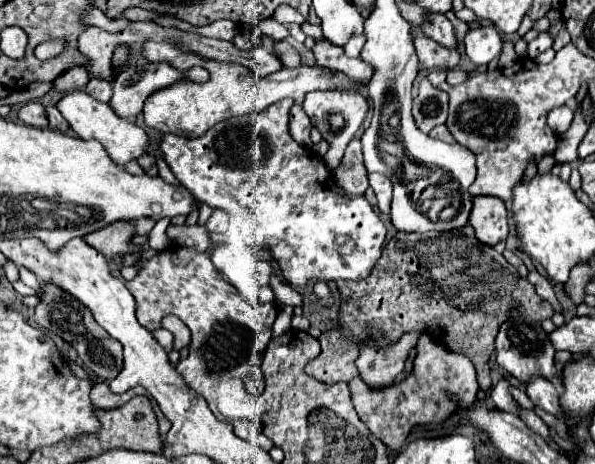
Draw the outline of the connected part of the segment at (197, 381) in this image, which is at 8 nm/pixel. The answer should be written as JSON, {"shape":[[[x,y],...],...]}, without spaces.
{"shape":[[[215,245],[209,251],[203,251],[203,253],[195,251],[193,247],[173,247],[173,249],[157,253],[155,257],[151,257],[147,261],[139,259],[135,263],[135,267],[139,271],[137,271],[135,279],[131,279],[127,283],[127,289],[131,291],[131,295],[137,301],[137,321],[147,331],[159,329],[161,317],[165,317],[169,313],[177,315],[191,329],[189,357],[185,359],[185,365],[177,365],[177,373],[185,379],[185,383],[195,393],[199,393],[201,397],[207,399],[211,411],[217,417],[223,417],[223,415],[219,415],[219,409],[217,409],[217,403],[215,403],[215,397],[213,397],[213,387],[223,377],[225,379],[227,377],[239,377],[245,383],[247,391],[253,393],[253,395],[261,395],[261,391],[263,391],[263,373],[259,371],[259,363],[263,359],[267,343],[271,341],[271,325],[273,325],[273,321],[277,317],[277,307],[273,303],[261,303],[259,299],[255,299],[255,301],[243,299],[233,285],[225,283],[217,275],[215,265],[211,261],[213,251],[215,251]]]}

